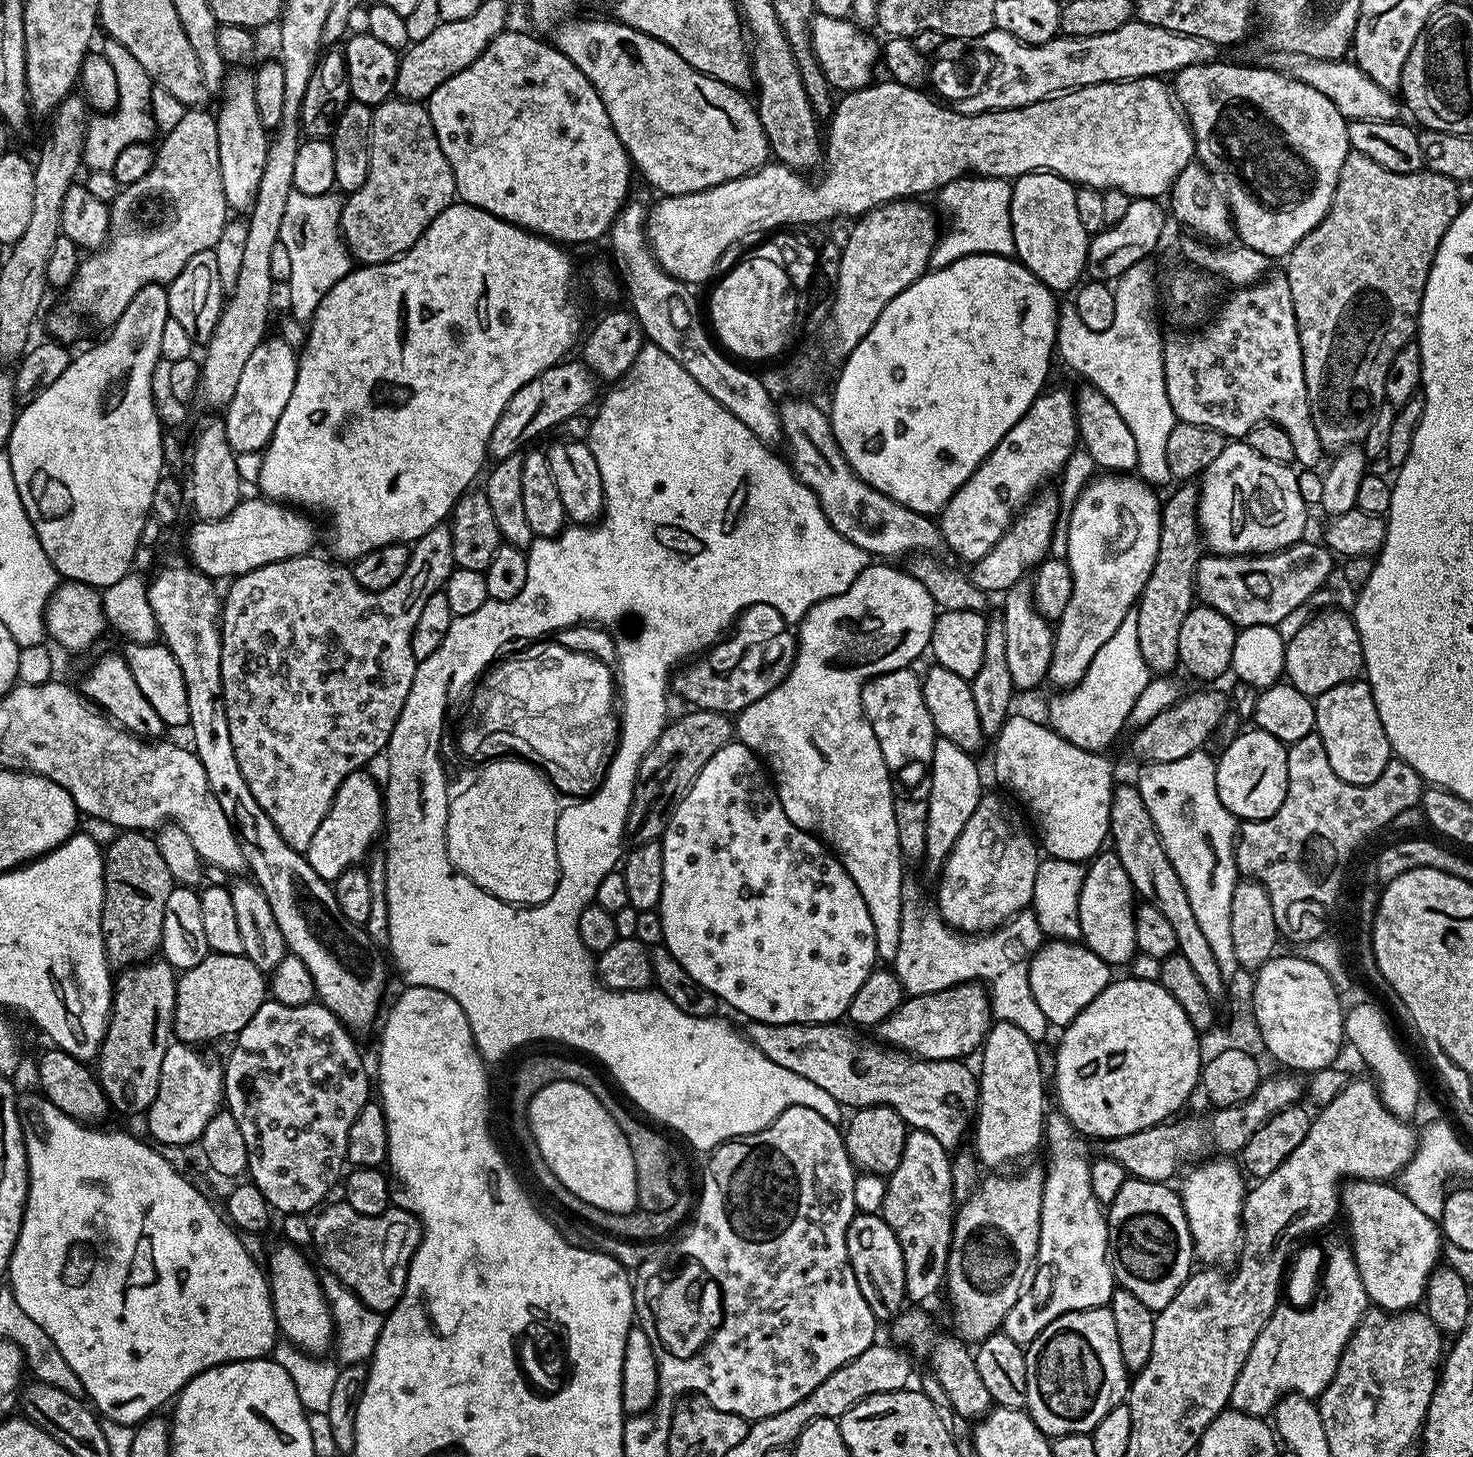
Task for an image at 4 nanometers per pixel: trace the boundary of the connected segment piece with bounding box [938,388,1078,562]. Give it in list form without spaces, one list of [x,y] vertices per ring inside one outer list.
[[[1056,388],[1053,392],[1048,390],[1037,396],[1024,417],[1005,434],[998,446],[994,446],[992,453],[976,467],[970,478],[966,478],[964,485],[950,497],[946,506],[940,509],[938,527],[944,540],[944,548],[952,551],[958,559],[968,560],[967,562],[981,560],[986,554],[990,554],[998,538],[1002,538],[1002,534],[1010,527],[1024,505],[1041,491],[1040,483],[1051,476],[1059,477],[1077,447],[1076,402],[1073,393],[1068,393],[1064,388]]]

